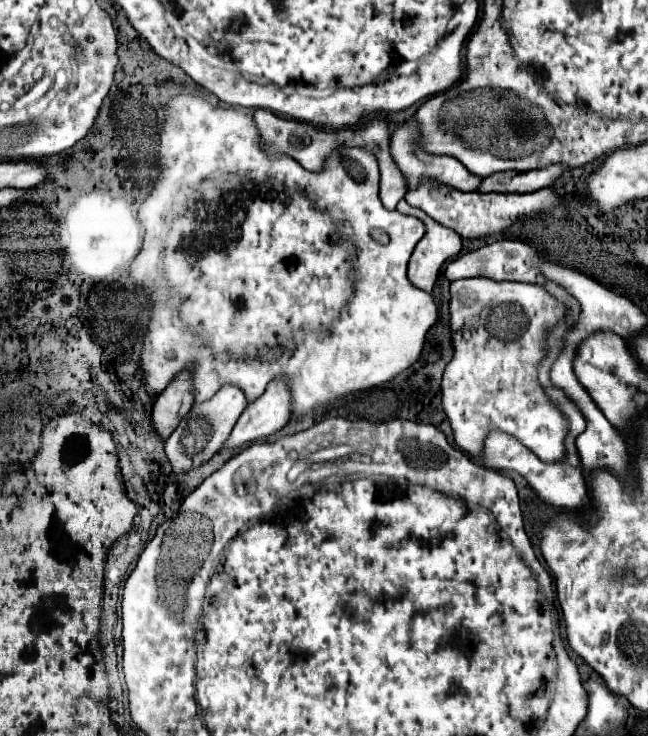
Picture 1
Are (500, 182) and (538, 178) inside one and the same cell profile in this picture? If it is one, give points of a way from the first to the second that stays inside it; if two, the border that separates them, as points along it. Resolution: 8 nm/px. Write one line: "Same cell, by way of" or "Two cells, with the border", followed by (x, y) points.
Same cell, by way of (507, 184)

